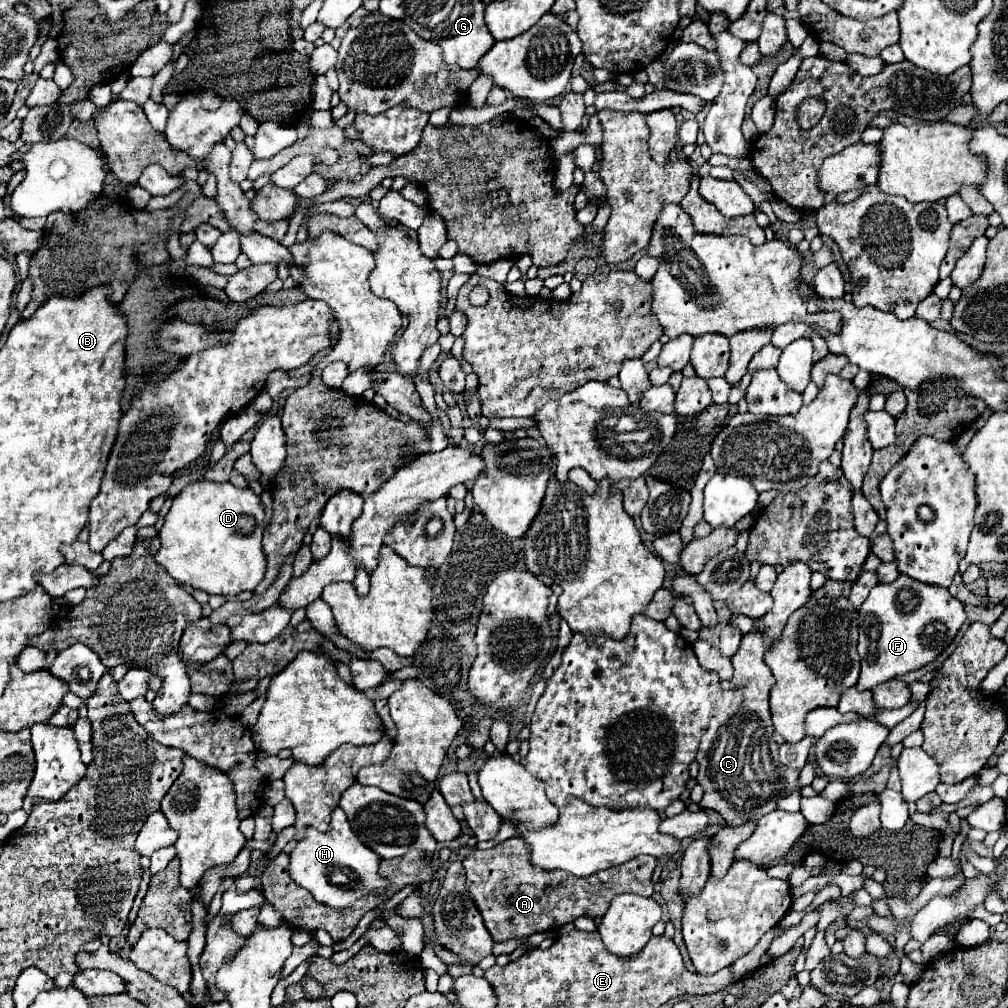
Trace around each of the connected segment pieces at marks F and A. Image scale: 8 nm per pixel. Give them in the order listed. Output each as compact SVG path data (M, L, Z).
M898 575L896 581L892 583L878 583L872 587L868 599L862 603L858 609L858 655L860 655L860 679L858 679L858 689L872 689L878 683L890 681L896 675L904 675L908 671L920 669L926 663L934 661L956 637L958 629L962 627L966 619L964 613L964 603L948 593L948 589L938 587L938 585L928 585L928 583L918 583L916 579L910 579L908 575Z
M510 837L504 843L480 851L474 849L464 861L466 869L466 887L470 897L476 901L476 907L484 919L486 929L490 931L494 941L510 941L510 939L526 939L538 931L556 931L566 923L572 923L578 917L590 917L598 921L610 907L610 901L620 893L634 893L642 897L652 897L652 873L656 867L656 859L650 855L638 855L618 867L610 867L610 871L596 871L586 879L574 879L574 875L566 875L564 871L542 871L534 867L526 859L526 845L518 837Z

